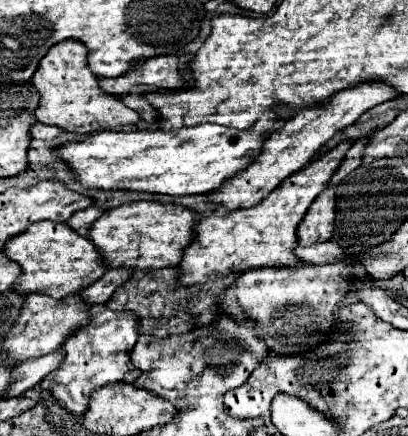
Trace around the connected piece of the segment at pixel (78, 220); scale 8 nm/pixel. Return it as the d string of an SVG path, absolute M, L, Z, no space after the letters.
M92 205L92 207L88 207L88 209L84 209L84 211L78 211L78 213L74 213L72 217L70 217L70 221L68 221L68 225L78 233L78 235L82 235L82 237L86 237L88 235L88 229L90 229L90 225L102 215L104 211L100 209L100 207L96 207L96 205Z

